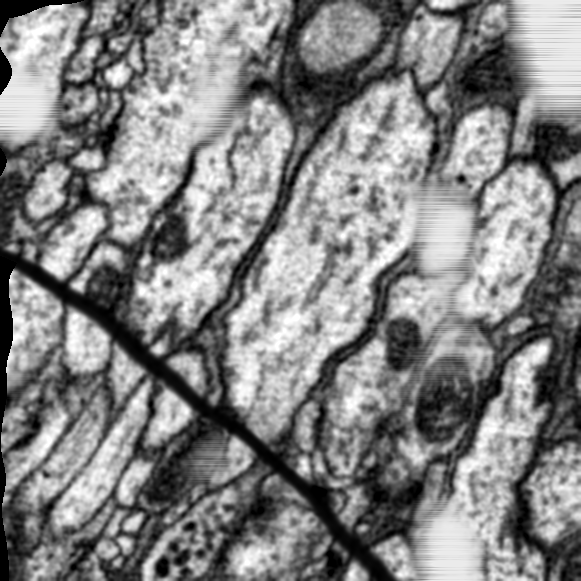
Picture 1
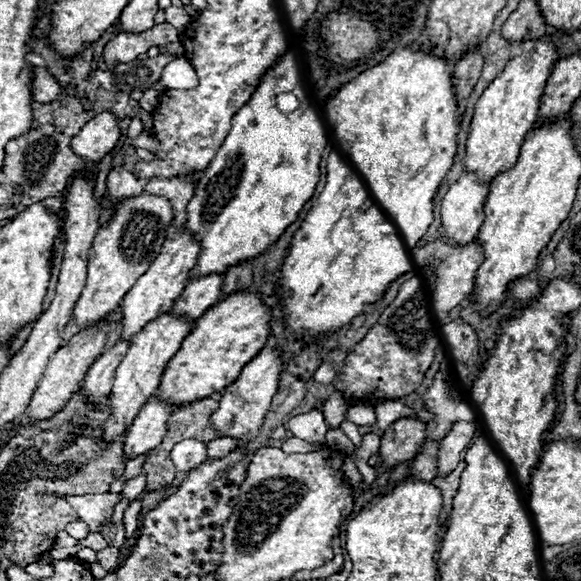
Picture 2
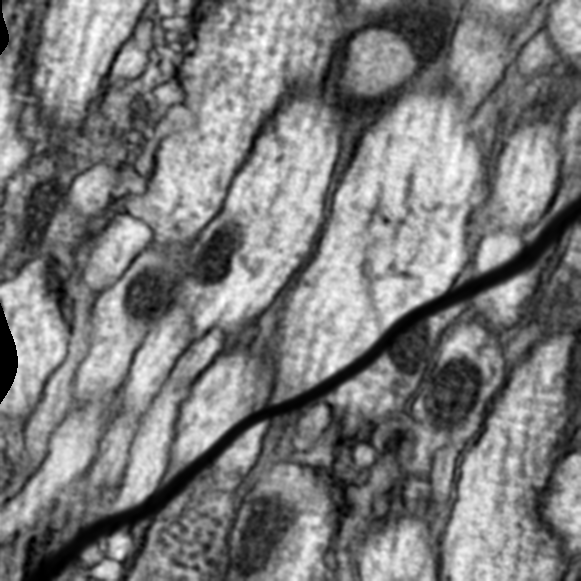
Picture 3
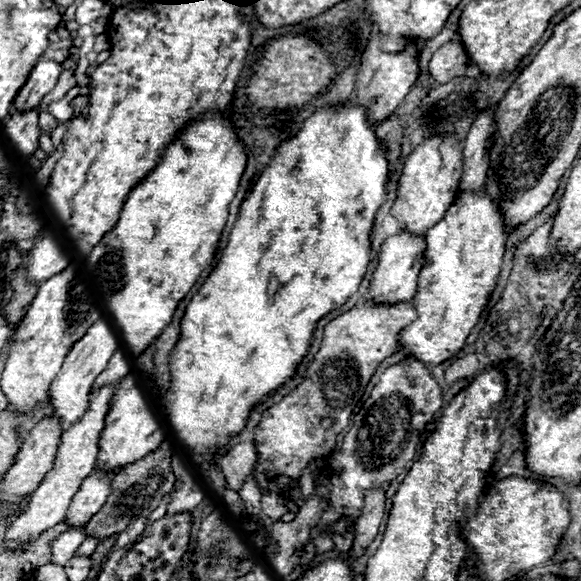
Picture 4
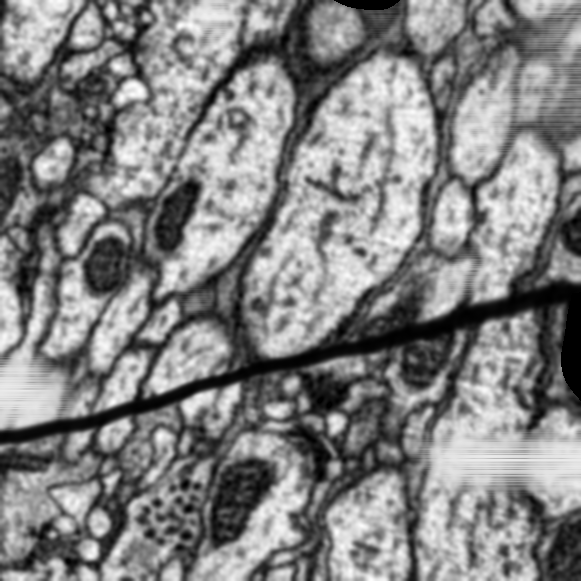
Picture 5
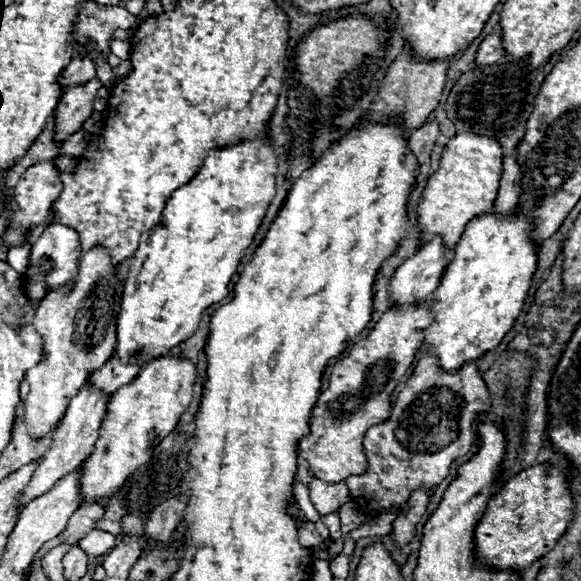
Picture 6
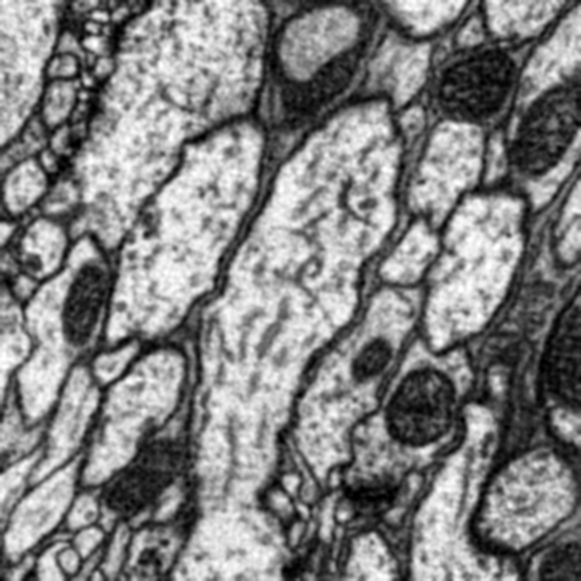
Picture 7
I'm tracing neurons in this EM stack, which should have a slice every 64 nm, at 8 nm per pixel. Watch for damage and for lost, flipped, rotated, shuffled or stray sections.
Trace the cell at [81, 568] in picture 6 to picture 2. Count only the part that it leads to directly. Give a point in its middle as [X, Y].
[79, 530]

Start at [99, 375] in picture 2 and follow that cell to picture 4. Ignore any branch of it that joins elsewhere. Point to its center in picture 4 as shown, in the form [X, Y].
[36, 458]

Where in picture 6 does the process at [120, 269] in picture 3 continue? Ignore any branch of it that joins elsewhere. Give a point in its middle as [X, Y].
[56, 256]

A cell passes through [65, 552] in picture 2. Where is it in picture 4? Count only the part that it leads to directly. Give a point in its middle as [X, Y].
[63, 548]

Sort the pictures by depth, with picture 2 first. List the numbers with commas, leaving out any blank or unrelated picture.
2, 5, 3, 4, 1, 7, 6

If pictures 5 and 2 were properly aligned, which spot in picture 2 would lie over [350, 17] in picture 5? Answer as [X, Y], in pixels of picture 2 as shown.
[366, 26]

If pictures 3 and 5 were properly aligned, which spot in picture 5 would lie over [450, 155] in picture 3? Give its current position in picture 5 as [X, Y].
[403, 126]

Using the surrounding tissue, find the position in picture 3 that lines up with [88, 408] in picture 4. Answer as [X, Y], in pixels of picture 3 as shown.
[154, 419]

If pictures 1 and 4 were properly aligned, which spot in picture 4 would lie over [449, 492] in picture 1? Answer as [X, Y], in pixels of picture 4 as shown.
[386, 532]

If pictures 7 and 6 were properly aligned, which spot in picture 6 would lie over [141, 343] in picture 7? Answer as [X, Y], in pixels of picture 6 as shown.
[155, 346]

